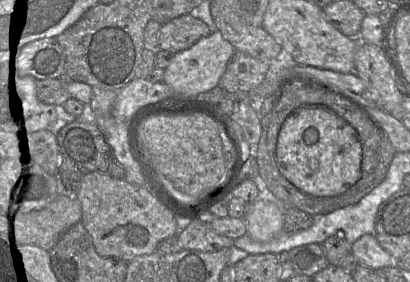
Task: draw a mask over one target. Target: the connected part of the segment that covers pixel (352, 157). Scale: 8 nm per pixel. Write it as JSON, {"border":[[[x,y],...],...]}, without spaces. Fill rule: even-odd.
{"border":[[[303,106],[283,122],[276,144],[280,173],[297,189],[312,196],[336,196],[361,177],[362,146],[356,130],[332,109]]]}

